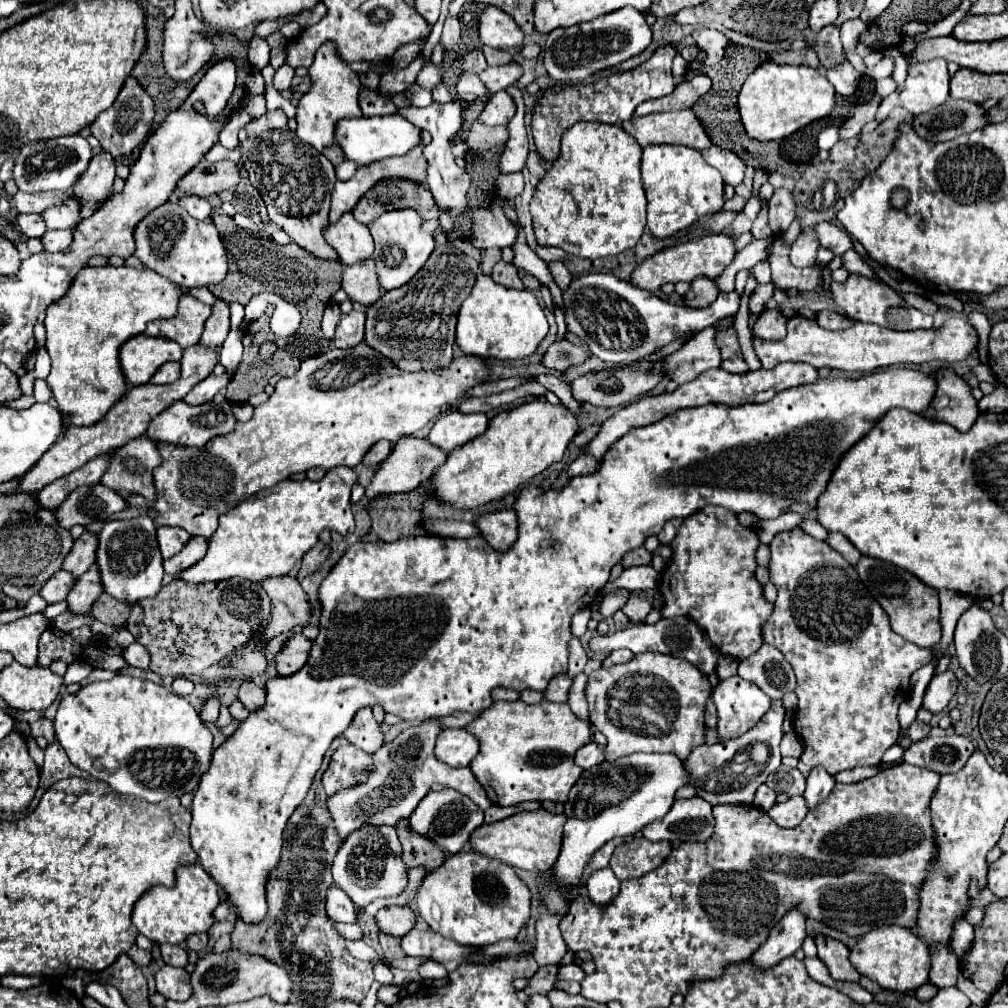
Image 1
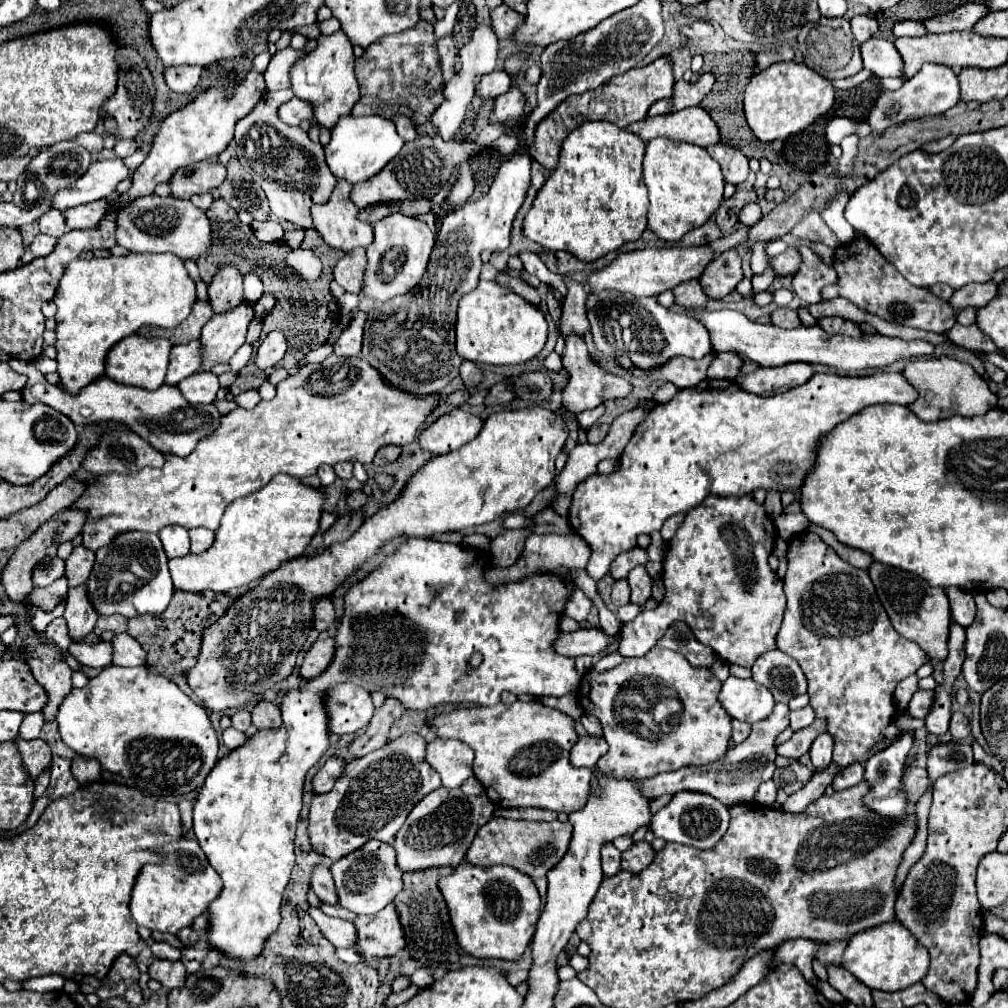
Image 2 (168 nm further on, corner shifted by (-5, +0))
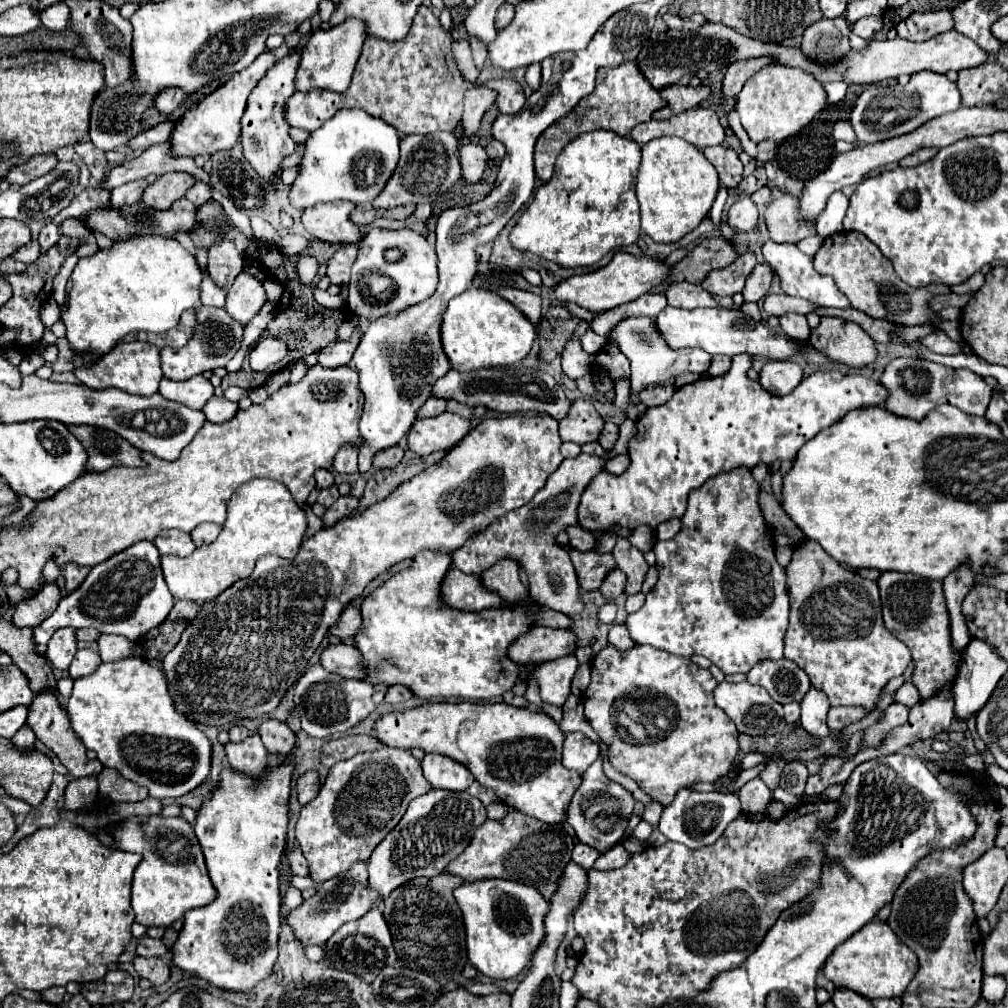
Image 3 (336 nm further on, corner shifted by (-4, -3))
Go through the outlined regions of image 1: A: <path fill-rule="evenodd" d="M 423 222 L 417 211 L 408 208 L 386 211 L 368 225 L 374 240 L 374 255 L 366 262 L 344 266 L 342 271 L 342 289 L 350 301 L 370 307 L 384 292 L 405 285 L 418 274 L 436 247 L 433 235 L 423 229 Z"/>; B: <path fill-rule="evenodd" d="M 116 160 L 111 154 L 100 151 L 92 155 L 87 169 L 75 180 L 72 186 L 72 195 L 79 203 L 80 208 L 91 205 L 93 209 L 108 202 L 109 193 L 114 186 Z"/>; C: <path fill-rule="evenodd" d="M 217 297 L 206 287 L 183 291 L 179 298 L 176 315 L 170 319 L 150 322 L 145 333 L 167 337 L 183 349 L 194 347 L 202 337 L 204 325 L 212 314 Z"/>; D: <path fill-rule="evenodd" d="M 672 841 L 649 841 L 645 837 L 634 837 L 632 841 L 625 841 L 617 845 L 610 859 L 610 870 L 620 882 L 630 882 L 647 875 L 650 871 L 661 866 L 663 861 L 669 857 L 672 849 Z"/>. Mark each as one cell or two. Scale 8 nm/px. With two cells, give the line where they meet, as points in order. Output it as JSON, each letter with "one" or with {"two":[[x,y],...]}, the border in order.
{"A":{"two":[[372,258],[378,282],[384,291]]},"B":"one","C":{"two":[[187,292],[199,299],[211,306]]},"D":"one"}

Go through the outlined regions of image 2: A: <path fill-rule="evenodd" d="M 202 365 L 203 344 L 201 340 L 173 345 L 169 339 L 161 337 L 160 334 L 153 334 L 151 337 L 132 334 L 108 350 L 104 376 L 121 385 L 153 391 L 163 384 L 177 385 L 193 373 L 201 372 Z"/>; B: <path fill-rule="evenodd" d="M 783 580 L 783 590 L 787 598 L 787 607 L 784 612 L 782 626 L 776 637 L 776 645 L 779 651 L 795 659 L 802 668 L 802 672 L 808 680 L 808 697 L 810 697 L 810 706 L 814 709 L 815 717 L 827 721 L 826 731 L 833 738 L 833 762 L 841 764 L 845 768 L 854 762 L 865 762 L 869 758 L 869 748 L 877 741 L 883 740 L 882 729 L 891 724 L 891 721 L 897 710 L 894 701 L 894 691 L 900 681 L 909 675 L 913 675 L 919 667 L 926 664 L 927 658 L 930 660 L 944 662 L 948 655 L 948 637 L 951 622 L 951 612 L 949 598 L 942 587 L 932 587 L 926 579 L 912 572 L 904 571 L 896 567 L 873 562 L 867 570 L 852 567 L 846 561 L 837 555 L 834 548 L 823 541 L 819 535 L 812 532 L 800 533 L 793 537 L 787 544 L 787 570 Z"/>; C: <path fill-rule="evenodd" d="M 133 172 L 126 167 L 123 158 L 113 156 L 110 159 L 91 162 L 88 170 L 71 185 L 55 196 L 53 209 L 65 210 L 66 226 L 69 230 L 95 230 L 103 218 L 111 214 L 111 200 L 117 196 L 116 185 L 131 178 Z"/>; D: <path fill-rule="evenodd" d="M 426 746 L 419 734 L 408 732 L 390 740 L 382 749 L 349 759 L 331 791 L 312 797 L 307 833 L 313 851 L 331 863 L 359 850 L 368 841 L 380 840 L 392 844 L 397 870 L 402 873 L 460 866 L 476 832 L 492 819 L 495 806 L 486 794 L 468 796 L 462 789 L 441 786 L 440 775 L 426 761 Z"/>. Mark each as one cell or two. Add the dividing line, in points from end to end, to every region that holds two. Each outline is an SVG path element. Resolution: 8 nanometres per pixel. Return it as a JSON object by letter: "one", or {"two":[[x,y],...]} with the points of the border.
{"A":{"two":[[173,345],[169,350],[168,365],[164,378],[165,383]]},"B":{"two":[[867,569],[869,579],[874,586],[891,626],[899,634],[914,642],[927,657]]},"C":{"two":[[110,200],[107,198],[97,198],[76,204],[65,210]]},"D":{"two":[[441,786],[428,792],[408,812],[393,835],[391,843]]}}

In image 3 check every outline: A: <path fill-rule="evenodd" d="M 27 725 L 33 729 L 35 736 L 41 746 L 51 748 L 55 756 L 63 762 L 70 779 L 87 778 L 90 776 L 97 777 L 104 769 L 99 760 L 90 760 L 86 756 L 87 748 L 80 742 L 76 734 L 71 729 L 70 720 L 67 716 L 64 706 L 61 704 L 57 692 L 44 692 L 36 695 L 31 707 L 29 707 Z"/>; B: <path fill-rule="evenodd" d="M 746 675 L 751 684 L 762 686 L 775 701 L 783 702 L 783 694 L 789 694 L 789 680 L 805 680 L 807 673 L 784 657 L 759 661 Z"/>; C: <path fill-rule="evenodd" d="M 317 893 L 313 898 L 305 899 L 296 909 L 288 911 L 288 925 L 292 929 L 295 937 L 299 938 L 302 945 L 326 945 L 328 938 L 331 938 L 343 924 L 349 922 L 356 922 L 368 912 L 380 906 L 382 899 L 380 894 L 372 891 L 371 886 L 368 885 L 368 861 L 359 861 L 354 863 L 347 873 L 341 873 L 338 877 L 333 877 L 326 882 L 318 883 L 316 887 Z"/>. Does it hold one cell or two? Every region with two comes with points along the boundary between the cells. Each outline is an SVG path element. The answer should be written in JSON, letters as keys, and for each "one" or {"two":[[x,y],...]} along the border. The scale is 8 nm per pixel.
{"A":"one","B":"one","C":"one"}

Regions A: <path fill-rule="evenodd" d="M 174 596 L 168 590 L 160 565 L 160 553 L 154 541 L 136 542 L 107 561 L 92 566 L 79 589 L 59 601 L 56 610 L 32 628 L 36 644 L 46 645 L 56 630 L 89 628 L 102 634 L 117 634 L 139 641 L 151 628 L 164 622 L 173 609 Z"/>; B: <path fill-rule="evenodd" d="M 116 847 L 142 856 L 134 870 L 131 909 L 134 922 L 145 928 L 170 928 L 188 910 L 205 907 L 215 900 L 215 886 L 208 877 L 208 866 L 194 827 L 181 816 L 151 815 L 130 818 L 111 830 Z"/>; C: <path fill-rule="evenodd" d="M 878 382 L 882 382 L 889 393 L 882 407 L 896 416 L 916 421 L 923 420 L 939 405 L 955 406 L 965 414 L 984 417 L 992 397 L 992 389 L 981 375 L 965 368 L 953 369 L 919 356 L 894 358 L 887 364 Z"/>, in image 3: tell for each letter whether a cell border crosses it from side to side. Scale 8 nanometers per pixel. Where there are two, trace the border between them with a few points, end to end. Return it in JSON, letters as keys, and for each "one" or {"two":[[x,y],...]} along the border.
{"A":"one","B":"one","C":"one"}

